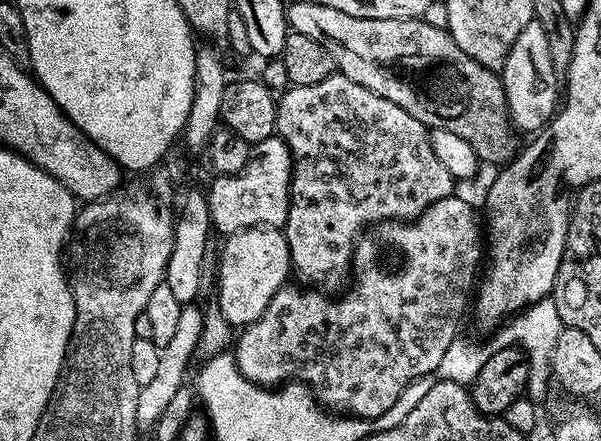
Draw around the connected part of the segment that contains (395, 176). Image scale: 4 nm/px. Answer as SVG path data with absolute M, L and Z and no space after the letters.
M342 73L331 74L318 84L285 90L276 104L276 134L292 153L288 215L282 229L294 278L329 296L339 295L349 285L349 275L347 278L344 273L349 273L352 265L356 239L369 226L385 220L417 218L430 204L453 197L454 180L434 156L429 127L414 120L406 108L390 104L390 100L362 88L362 84L354 84Z

